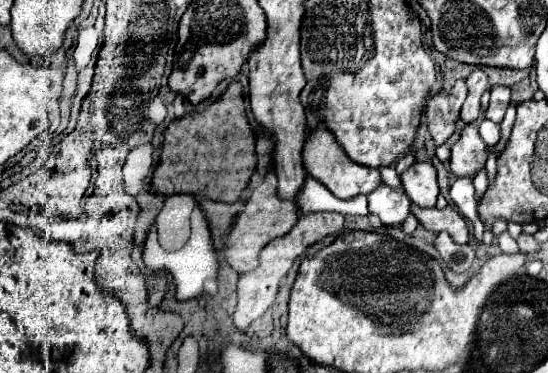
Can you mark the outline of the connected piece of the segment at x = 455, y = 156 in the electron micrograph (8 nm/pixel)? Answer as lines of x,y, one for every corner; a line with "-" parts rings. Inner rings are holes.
463,123
461,139
451,149
449,167
457,177
475,175
475,171
485,165
487,161
487,147
479,137
477,123

